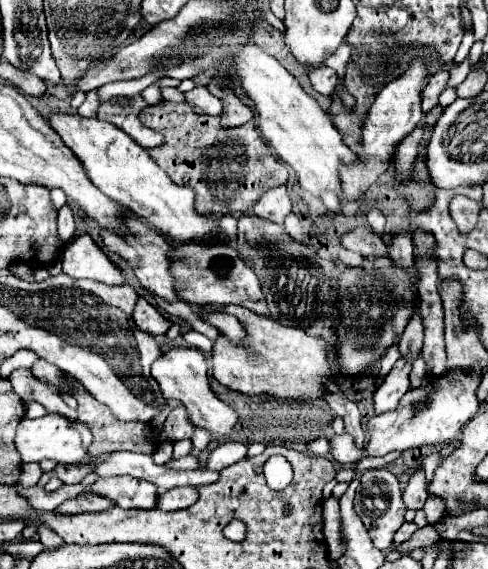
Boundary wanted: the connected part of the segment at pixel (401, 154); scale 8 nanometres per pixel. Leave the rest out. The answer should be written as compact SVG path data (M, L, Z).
M416 126L416 130L414 130L410 136L406 136L406 138L400 142L400 146L396 148L394 166L396 166L396 170L398 170L404 178L408 178L408 174L410 174L410 170L412 170L412 164L414 164L414 158L416 158L416 154L418 154L418 150L422 148L422 144L420 144L422 136L424 136L424 128L422 128L422 126Z

